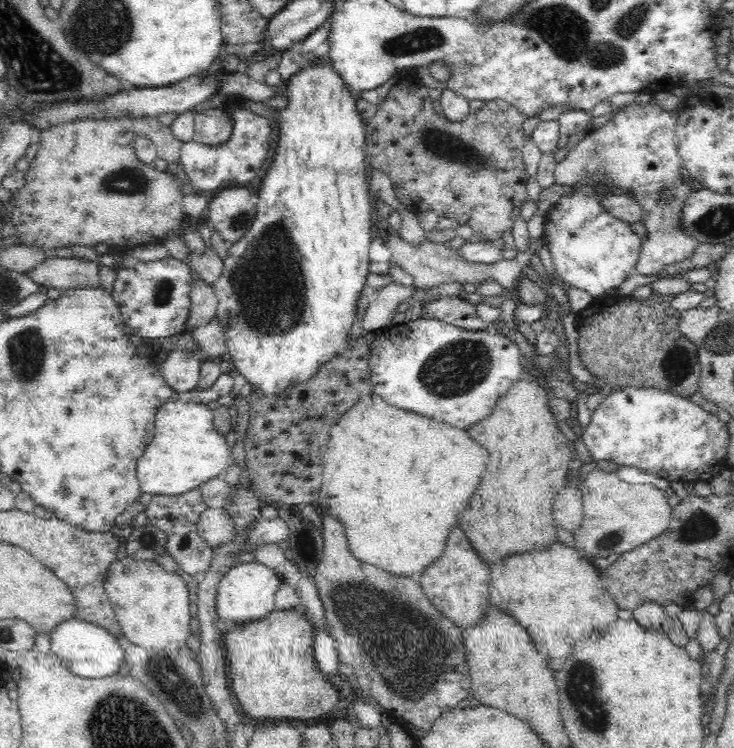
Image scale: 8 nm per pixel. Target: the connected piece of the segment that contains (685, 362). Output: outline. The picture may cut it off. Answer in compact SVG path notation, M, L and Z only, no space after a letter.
M607 294L598 297L575 316L579 355L581 362L595 378L602 378L613 389L626 387L656 388L688 399L699 390L701 377L700 363L694 343L690 343L678 331L680 311L671 303L675 296L654 296L639 301L632 297Z

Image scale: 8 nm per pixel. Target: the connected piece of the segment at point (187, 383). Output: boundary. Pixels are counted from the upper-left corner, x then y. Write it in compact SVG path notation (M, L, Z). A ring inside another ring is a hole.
M168 349L159 367L166 384L178 392L188 392L198 384L201 361L186 349Z

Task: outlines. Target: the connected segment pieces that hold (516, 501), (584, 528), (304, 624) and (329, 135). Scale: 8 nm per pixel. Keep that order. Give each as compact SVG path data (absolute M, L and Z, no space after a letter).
M526 367L519 381L513 384L509 392L498 402L494 414L486 420L478 422L478 426L472 426L468 430L470 438L488 450L490 464L484 472L482 484L478 486L474 498L470 500L470 506L462 512L460 526L466 534L466 538L470 540L472 548L488 564L494 564L494 560L500 560L506 556L542 550L546 544L558 542L556 524L552 522L554 515L550 506L552 506L556 492L562 488L562 484L565 484L566 470L568 470L568 464L573 455L567 445L562 446L564 442L568 441L558 430L559 423L554 420L554 416L546 405L550 395L549 389L540 384Z
M596 468L587 474L585 485L580 491L583 498L583 521L577 528L574 538L577 548L586 554L586 557L606 558L615 552L621 555L662 534L670 524L673 508L669 505L665 492L652 483L628 483L620 479L616 472Z
M298 609L289 611L272 611L265 619L260 619L256 622L246 623L243 625L235 625L228 632L224 633L223 648L225 649L225 657L227 658L227 668L230 670L230 680L232 680L232 692L236 694L236 698L242 707L242 711L254 720L277 720L277 722L289 722L290 724L304 725L316 720L322 716L329 715L339 702L338 689L326 682L326 675L321 674L315 666L313 637L315 636L312 630L312 623L308 621L306 613Z
M332 63L315 64L314 67L302 69L294 76L291 76L283 88L287 90L289 104L287 108L280 111L279 119L275 120L276 128L279 129L278 149L274 163L270 166L266 178L262 180L260 186L260 202L256 205L257 216L252 227L235 243L228 246L229 251L223 262L223 268L220 278L213 284L213 290L218 302L217 317L225 328L227 338L226 344L230 354L231 367L240 372L242 376L252 386L252 392L262 393L266 397L274 397L285 390L292 388L300 383L309 381L317 375L318 369L321 369L330 359L340 356L352 345L350 341L352 335L352 324L354 324L355 313L366 286L366 278L369 273L369 264L371 263L368 250L370 244L376 237L375 231L375 213L370 207L369 192L369 167L364 164L365 156L365 115L359 108L358 98L352 96L346 89L346 84L342 77L334 71Z

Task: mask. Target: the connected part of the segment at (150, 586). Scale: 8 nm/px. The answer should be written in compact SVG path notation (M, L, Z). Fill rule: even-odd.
M126 556L110 562L103 587L125 638L134 645L144 649L172 646L176 650L186 645L191 634L190 590L181 576L164 570L155 560Z

